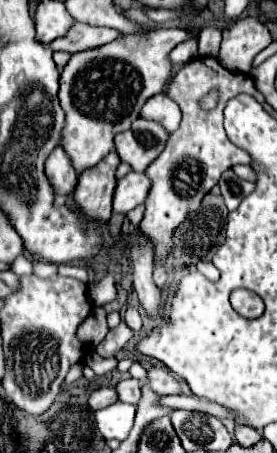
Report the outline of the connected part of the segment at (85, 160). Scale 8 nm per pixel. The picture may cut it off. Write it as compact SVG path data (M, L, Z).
M153 28L145 34L121 36L115 42L71 56L59 80L59 100L65 112L59 144L79 174L103 160L113 150L113 136L129 130L131 122L139 118L143 104L163 92L167 80L171 80L167 54L189 38L193 34L183 28Z

